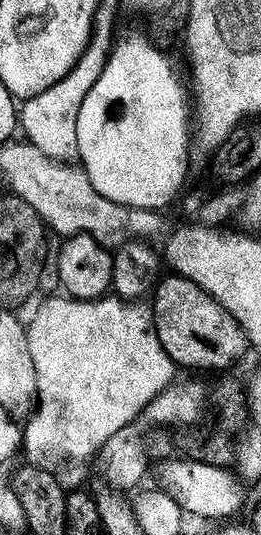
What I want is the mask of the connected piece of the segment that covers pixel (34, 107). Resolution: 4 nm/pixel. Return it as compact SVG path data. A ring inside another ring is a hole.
M111 43L105 44L104 48L100 48L100 52L96 52L96 60L92 60L92 64L96 64L96 74L98 76L92 76L92 68L88 68L88 53L83 52L79 61L72 67L71 71L54 84L54 86L47 87L41 94L34 95L30 99L21 103L18 110L18 124L20 130L24 132L23 136L29 143L35 145L36 148L42 150L45 159L52 162L72 162L78 158L77 152L77 140L76 140L76 122L78 120L78 112L80 112L80 106L84 102L88 90L96 84L106 61L111 51Z

